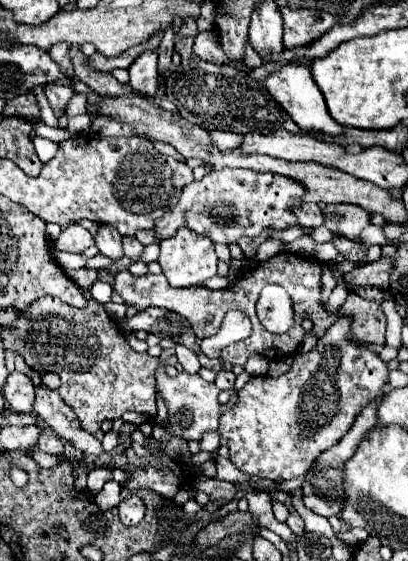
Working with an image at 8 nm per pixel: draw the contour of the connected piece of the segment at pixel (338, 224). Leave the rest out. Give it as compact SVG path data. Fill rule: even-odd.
M327 205L323 209L325 221L331 223L331 231L345 233L351 231L351 241L361 243L361 231L371 225L371 213L363 211L357 205Z

